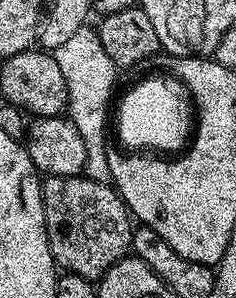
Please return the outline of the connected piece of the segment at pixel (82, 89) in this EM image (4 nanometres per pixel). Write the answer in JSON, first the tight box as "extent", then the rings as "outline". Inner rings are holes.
{"extent":[54,27,118,182],"outline":[[[92,27],[74,31],[74,35],[70,39],[66,39],[66,43],[62,43],[62,47],[55,49],[54,56],[58,67],[62,70],[62,75],[66,78],[66,87],[68,88],[67,116],[74,123],[74,127],[78,127],[78,135],[82,135],[82,143],[86,143],[86,167],[84,173],[91,180],[107,182],[110,178],[110,163],[106,159],[108,145],[106,140],[104,141],[104,132],[107,129],[109,132],[110,129],[110,106],[114,101],[112,88],[116,85],[118,66],[110,59],[110,55],[106,55],[106,47],[102,47],[100,34]]]}

